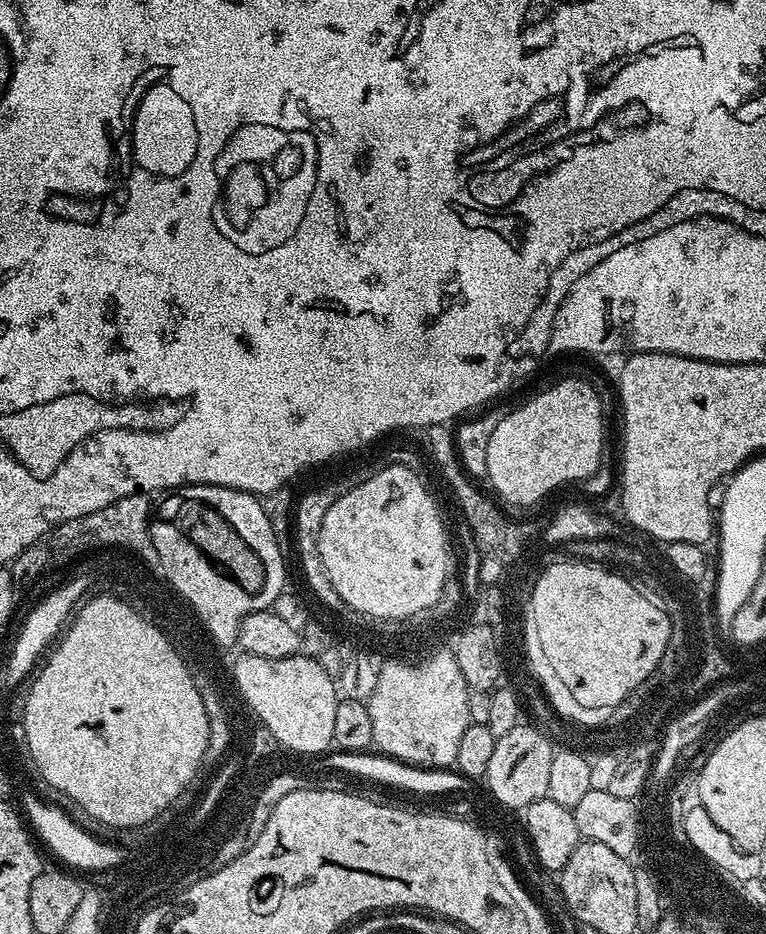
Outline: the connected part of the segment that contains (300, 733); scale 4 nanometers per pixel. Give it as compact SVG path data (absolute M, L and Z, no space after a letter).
M247 654L240 656L240 688L243 696L248 696L252 708L256 709L258 718L270 733L274 734L283 749L289 753L308 752L307 754L324 754L333 747L334 710L338 703L337 681L325 668L319 665L316 658L297 654L271 660Z

